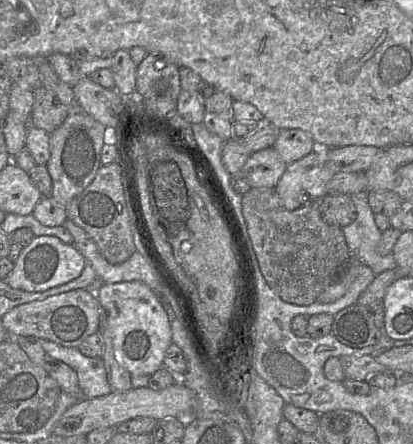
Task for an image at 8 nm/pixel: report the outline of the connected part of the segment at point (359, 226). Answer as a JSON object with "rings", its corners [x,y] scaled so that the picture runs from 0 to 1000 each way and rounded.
{"rings":[[[889,432],[847,441],[860,459],[864,489],[857,500],[828,514],[847,583],[886,597],[910,622],[935,608],[959,606],[949,570],[918,574],[913,568],[925,523],[910,509]]]}

